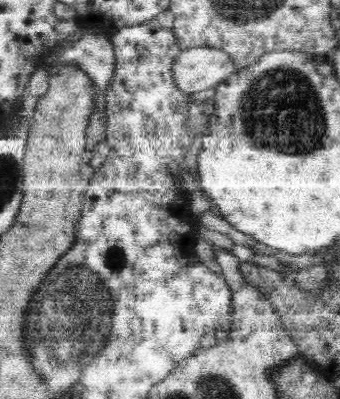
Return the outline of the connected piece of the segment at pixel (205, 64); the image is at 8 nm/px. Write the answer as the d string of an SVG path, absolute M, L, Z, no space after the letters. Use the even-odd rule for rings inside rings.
M201 45L181 50L172 74L179 89L191 94L215 89L238 71L227 50Z

